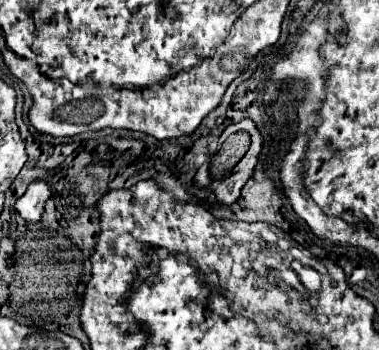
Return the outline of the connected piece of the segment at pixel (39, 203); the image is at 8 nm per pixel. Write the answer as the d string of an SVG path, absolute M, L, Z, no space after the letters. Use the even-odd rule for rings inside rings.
M34 181L26 193L16 201L16 211L28 223L38 223L44 213L44 203L52 195L52 189L44 181Z

